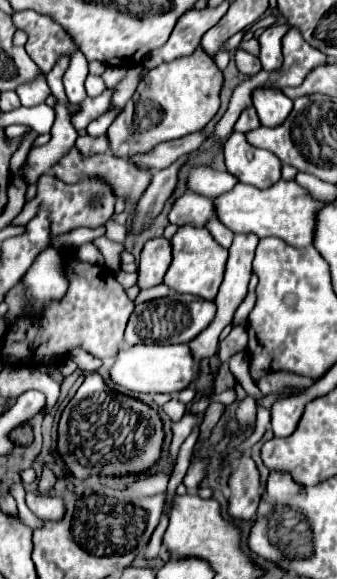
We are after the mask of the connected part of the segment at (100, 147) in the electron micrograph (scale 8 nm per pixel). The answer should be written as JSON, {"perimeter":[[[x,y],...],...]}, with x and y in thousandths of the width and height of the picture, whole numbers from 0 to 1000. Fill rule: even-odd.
{"perimeter":[[[318,231],[306,235],[234,235],[223,252],[252,266],[252,269],[270,269],[270,266],[294,266],[294,263],[318,263],[323,259],[323,242],[318,242]]]}

